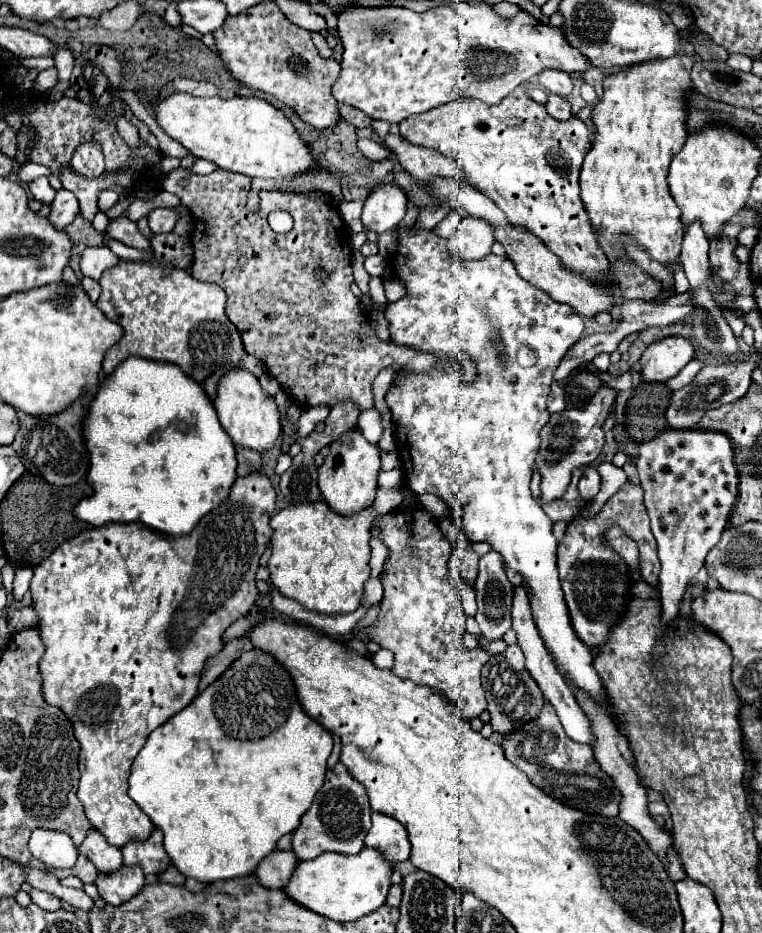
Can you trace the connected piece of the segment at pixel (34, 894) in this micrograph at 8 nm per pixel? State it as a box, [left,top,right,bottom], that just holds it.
[29,890,61,912]

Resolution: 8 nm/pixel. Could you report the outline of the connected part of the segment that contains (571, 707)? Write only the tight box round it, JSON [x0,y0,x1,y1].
[511,586,593,744]

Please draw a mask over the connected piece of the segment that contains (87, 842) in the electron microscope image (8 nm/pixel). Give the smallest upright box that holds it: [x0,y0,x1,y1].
[79,830,123,872]

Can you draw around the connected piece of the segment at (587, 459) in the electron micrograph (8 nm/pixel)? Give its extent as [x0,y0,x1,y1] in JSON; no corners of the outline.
[535,384,619,502]

